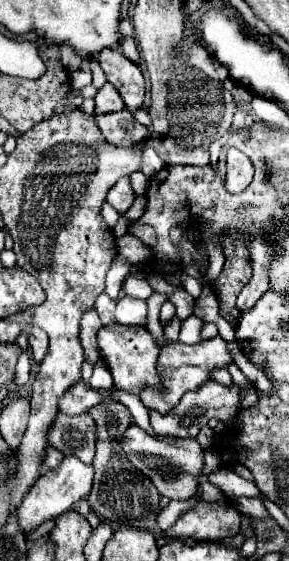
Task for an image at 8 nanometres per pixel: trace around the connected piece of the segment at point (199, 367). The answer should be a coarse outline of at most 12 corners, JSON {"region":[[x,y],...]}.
{"region":[[220,336],[172,342],[156,362],[160,384],[140,400],[164,416],[186,392],[232,362]]}

